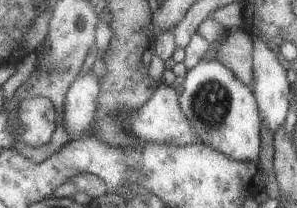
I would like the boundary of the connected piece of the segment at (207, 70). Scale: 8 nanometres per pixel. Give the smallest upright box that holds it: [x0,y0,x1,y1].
[178,59,262,162]

